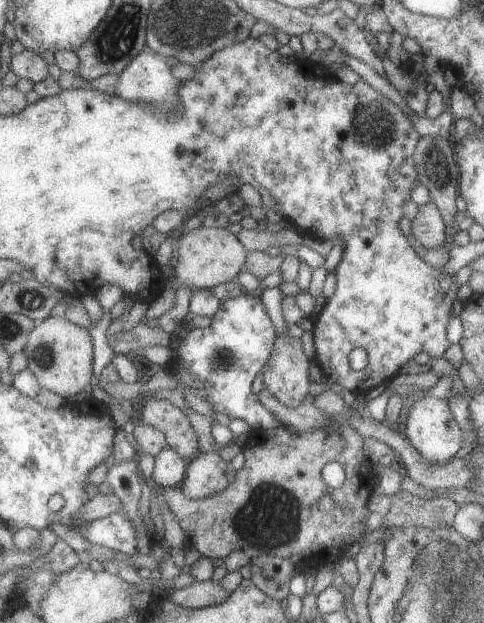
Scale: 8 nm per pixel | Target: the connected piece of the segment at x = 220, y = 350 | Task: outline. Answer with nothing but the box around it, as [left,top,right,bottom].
[178,294,283,430]

